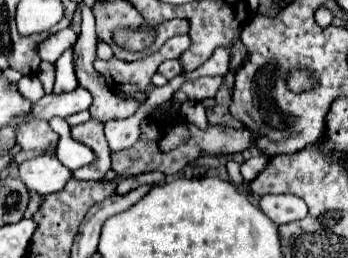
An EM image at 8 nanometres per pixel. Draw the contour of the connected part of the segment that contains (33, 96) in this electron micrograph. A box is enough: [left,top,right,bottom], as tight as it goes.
[16,76,46,104]

